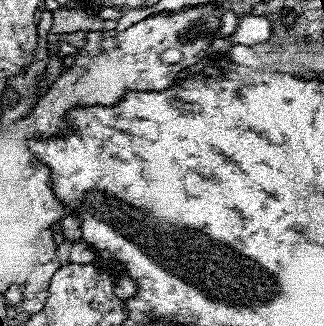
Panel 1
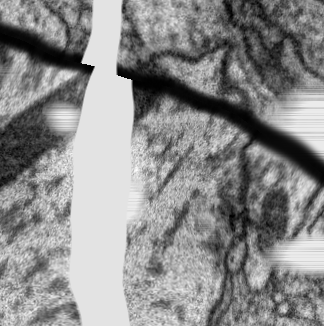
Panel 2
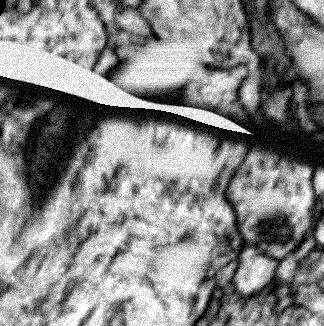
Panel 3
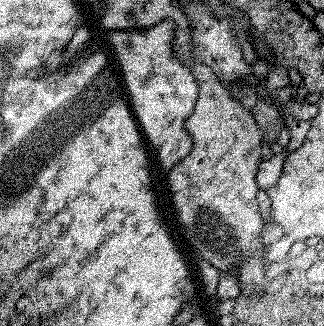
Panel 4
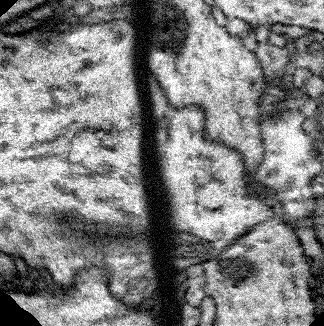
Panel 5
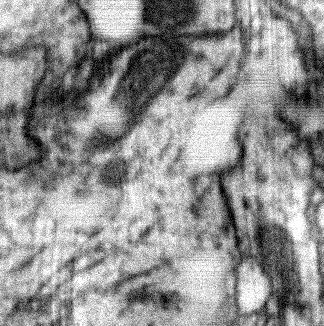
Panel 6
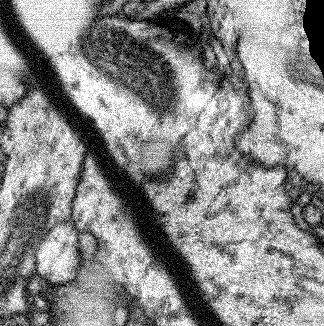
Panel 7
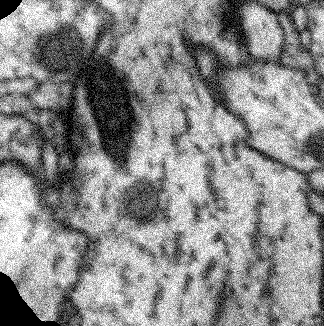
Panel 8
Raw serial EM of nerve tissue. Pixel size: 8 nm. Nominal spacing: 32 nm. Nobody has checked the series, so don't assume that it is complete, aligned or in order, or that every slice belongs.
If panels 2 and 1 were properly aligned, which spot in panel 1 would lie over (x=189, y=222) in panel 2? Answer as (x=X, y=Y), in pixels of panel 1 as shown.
(x=242, y=112)

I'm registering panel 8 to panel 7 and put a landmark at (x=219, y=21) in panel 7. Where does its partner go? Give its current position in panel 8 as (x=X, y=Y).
(x=32, y=142)

